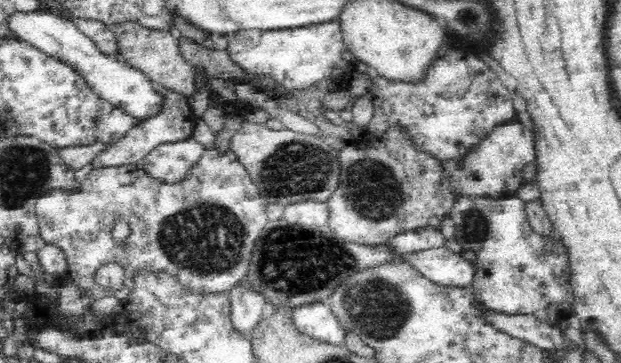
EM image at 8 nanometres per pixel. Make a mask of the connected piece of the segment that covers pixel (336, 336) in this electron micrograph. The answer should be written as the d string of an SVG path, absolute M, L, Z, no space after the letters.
M307 303L294 309L295 326L301 332L329 344L341 345L347 330L327 303Z

